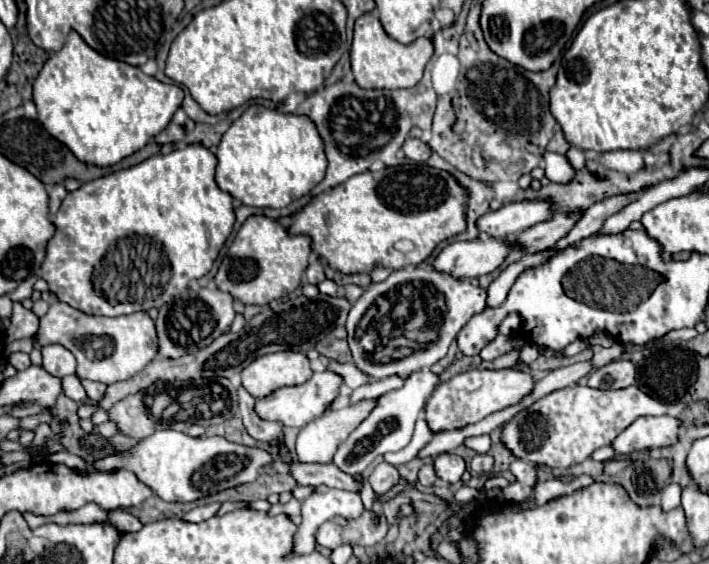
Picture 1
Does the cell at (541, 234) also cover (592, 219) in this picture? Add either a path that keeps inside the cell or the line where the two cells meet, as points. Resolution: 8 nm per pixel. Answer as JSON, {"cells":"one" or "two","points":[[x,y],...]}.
{"cells":"two","points":[[553,249],[553,246],[559,240],[565,238],[575,227],[575,224],[583,217],[584,209]]}

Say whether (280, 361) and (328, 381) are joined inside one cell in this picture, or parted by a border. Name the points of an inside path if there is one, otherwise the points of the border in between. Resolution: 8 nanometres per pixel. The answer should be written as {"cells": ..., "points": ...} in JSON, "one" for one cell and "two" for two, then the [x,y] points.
{"cells":"two","points":[[256,400],[262,400],[265,396],[270,396],[279,388],[306,384],[307,380],[310,380],[314,373]]}

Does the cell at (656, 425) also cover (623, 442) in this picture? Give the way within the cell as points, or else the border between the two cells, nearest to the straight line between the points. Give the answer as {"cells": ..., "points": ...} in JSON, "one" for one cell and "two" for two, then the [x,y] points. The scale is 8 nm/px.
{"cells":"one","points":[[654,424]]}

